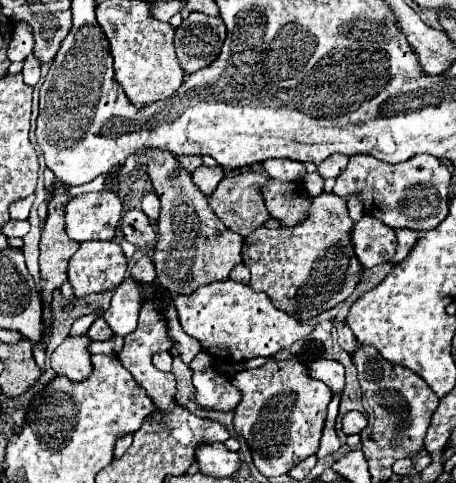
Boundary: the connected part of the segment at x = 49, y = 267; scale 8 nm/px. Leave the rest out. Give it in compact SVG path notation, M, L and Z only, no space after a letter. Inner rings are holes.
M55 182L55 192L49 198L49 216L41 234L41 256L39 256L39 266L41 266L41 302L43 302L43 338L37 342L43 348L49 346L49 336L51 336L51 298L53 292L59 290L65 282L67 282L67 262L69 258L77 252L79 244L69 240L65 234L65 220L63 220L63 210L65 210L65 202L69 202L67 196L67 186L61 186L61 182Z

